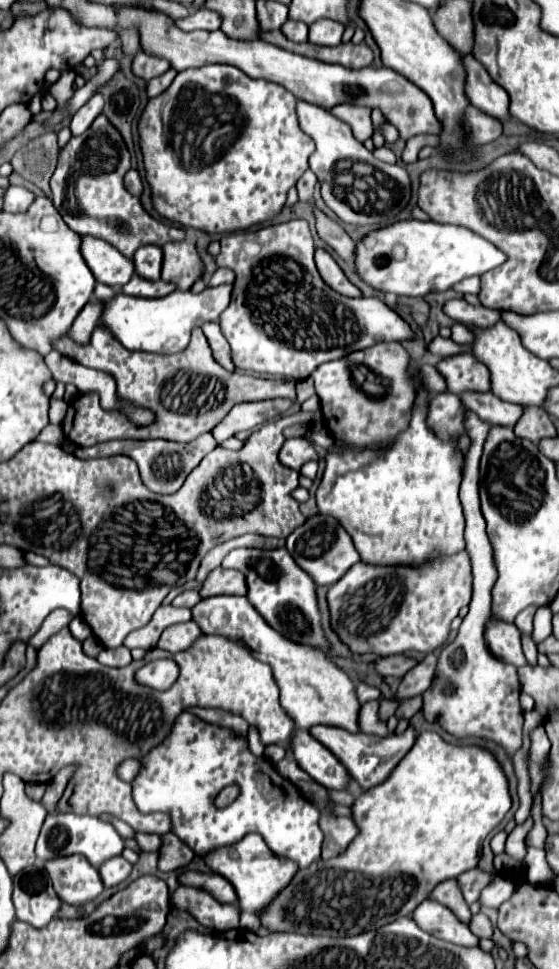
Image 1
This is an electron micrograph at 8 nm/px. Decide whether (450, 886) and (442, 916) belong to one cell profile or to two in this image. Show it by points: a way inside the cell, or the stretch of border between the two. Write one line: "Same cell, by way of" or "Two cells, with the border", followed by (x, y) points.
Two cells, with the border (428, 898), (430, 900), (436, 901), (437, 903), (441, 903), (441, 905), (444, 905), (445, 907), (448, 907), (463, 923), (468, 924)

